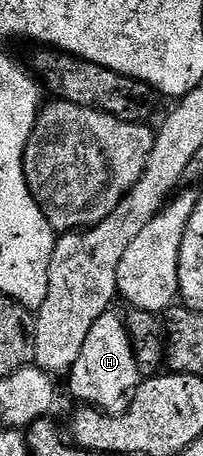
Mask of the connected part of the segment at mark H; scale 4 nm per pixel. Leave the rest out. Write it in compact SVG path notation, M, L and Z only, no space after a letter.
M111 310L105 312L100 318L96 318L96 322L92 326L92 334L88 334L88 342L84 342L84 350L80 350L80 358L76 358L76 362L71 366L68 373L70 392L79 400L77 403L82 406L97 408L99 412L111 416L118 416L121 412L129 410L138 385L144 379L134 357L134 347L130 344L130 336L126 332L126 321L121 315L117 316L116 312Z

